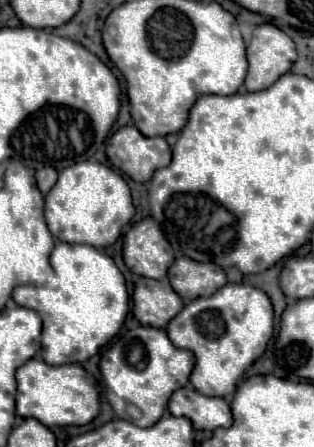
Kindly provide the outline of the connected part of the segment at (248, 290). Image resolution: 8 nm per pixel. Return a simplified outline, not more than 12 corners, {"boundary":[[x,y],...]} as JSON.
{"boundary":[[227,283],[169,321],[195,355],[207,397],[237,379],[273,337],[267,293]]}

